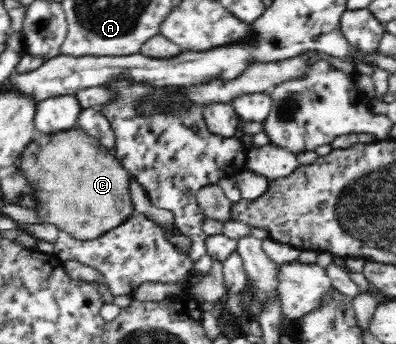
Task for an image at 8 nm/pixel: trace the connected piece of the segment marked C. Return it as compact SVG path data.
M76 128L58 134L41 134L20 156L16 170L18 169L23 170L23 175L33 188L33 195L39 204L35 212L42 222L55 224L78 240L97 239L135 214L129 187L131 176L120 164L114 150L102 147L98 140Z

